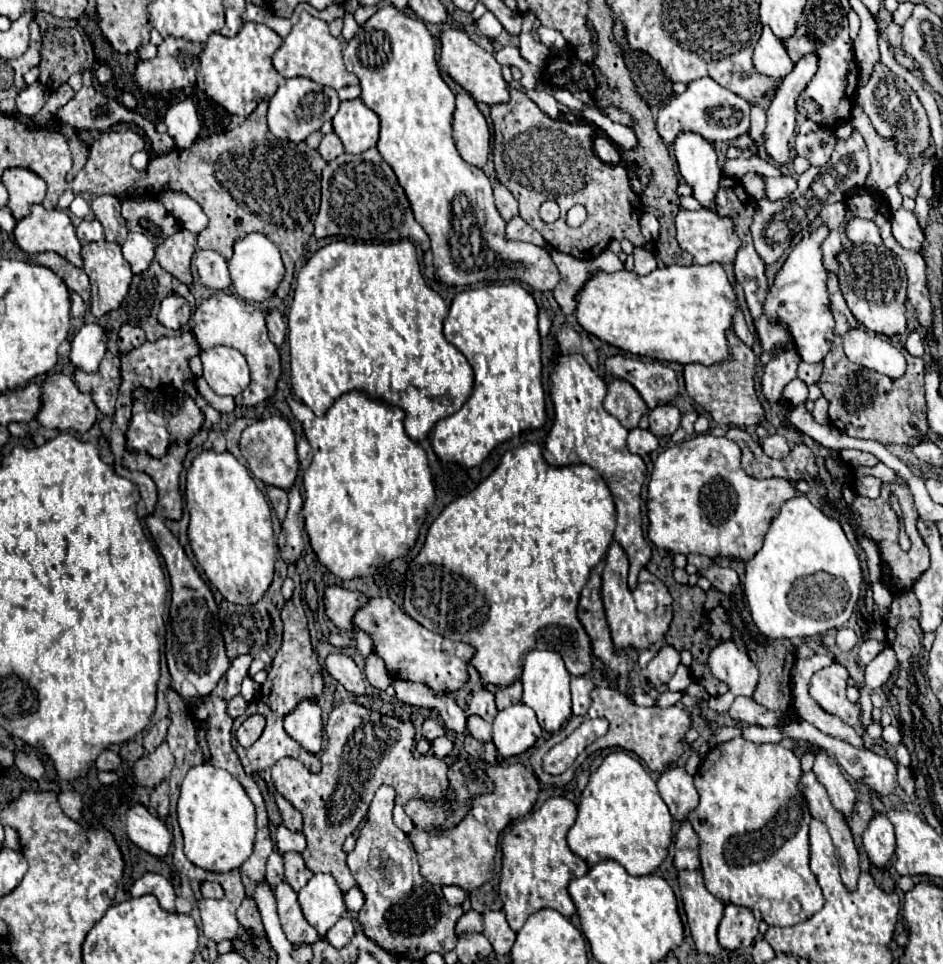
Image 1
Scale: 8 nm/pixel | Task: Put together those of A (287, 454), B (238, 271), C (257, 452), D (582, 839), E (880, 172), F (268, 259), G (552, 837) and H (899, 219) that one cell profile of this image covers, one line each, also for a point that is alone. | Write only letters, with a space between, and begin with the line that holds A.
A C
B F
D
E
G
H

